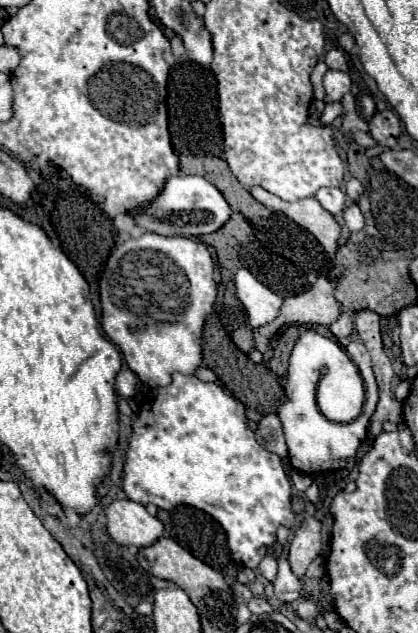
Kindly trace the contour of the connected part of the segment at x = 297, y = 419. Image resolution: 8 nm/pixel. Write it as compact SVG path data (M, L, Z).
M304 331L300 335L300 339L296 341L296 345L294 345L294 349L290 353L290 367L288 367L288 377L286 377L288 401L284 405L280 405L280 409L278 409L278 417L284 423L290 463L292 463L294 469L298 469L302 473L338 469L342 465L346 467L346 461L356 455L360 443L364 441L368 421L370 421L370 417L372 417L372 413L376 409L376 403L378 403L378 387L376 387L376 379L374 379L372 365L370 365L370 355L368 355L364 343L352 341L346 346L346 352L352 357L356 367L360 369L362 379L366 383L364 409L350 423L334 423L334 421L326 419L320 413L320 409L316 405L316 399L314 399L314 393L316 393L316 383L321 377L321 355L326 355L328 349L329 339L317 334L316 331Z

